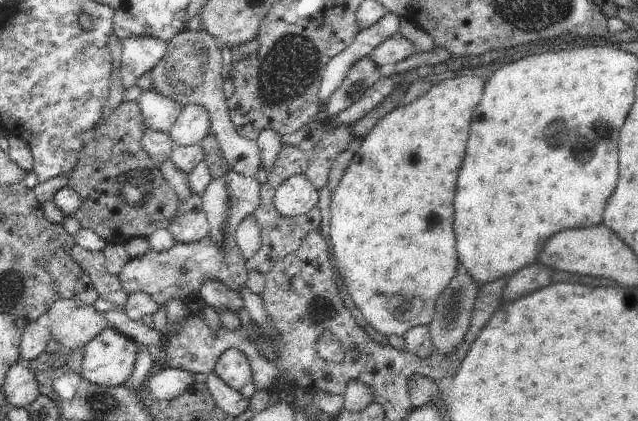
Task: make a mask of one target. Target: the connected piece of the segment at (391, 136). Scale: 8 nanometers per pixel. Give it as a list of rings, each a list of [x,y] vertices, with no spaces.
[[[475,76],[447,77],[429,91],[415,99],[407,106],[396,108],[392,113],[383,117],[371,132],[355,146],[355,153],[349,167],[345,171],[343,178],[339,181],[338,187],[332,194],[330,202],[330,231],[329,245],[331,247],[331,257],[333,263],[339,270],[342,277],[343,286],[351,295],[355,306],[361,311],[361,314],[367,319],[367,322],[382,335],[396,335],[404,337],[409,329],[416,326],[429,326],[435,314],[437,299],[447,288],[451,279],[461,269],[459,267],[458,254],[456,249],[456,237],[453,233],[454,221],[454,203],[455,179],[459,173],[466,151],[468,138],[470,135],[470,124],[473,111],[481,102],[482,92],[486,85],[486,78]]]

